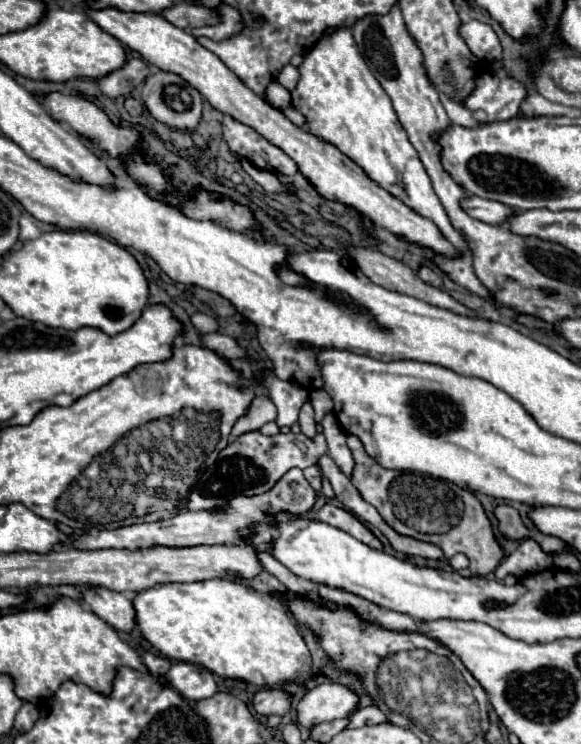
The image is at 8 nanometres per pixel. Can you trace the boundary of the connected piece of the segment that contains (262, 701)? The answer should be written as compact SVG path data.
M272 686L272 688L262 688L256 696L254 696L254 702L252 702L254 710L258 714L264 714L264 716L270 716L270 714L286 714L290 712L290 706L292 706L292 694L278 688L278 686Z

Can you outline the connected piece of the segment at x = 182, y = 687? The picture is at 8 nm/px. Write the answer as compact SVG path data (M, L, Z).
M174 662L166 672L166 680L174 690L180 690L188 700L202 700L216 694L218 686L214 674L204 666L190 662Z

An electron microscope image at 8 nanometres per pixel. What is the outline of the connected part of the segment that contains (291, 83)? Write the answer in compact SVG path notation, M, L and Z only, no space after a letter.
M288 64L288 66L284 66L284 70L278 74L278 82L284 86L284 88L288 88L288 90L294 90L296 88L296 82L298 82L298 78L300 78L300 74L298 74L298 68L294 68L292 64Z

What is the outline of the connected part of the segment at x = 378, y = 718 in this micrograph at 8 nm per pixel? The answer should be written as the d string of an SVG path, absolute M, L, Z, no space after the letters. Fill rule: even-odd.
M368 706L368 708L360 708L350 716L350 726L352 728L360 728L360 726L374 726L374 724L382 724L386 722L388 716L376 706Z

